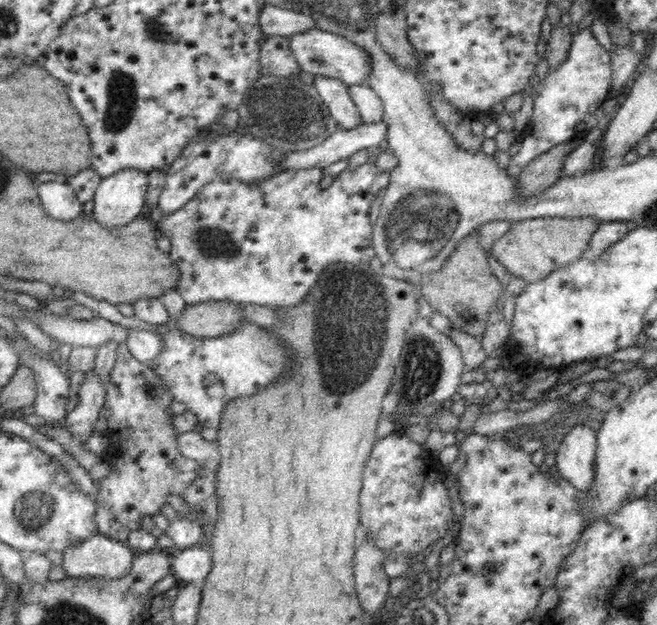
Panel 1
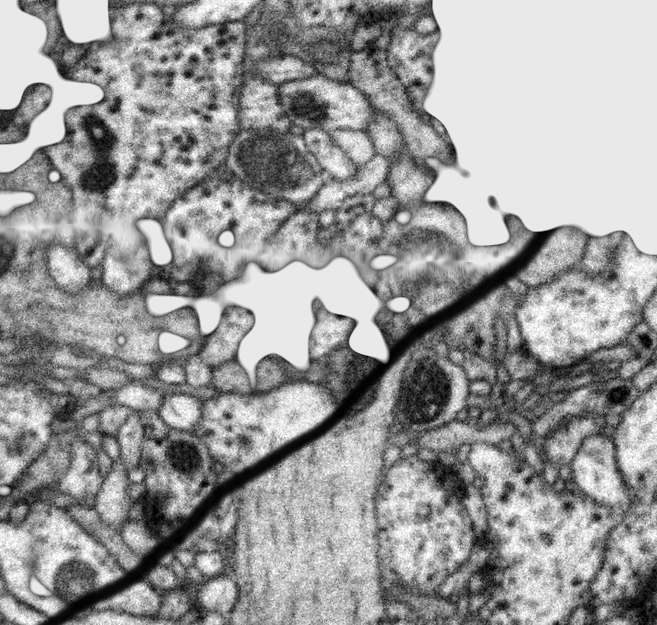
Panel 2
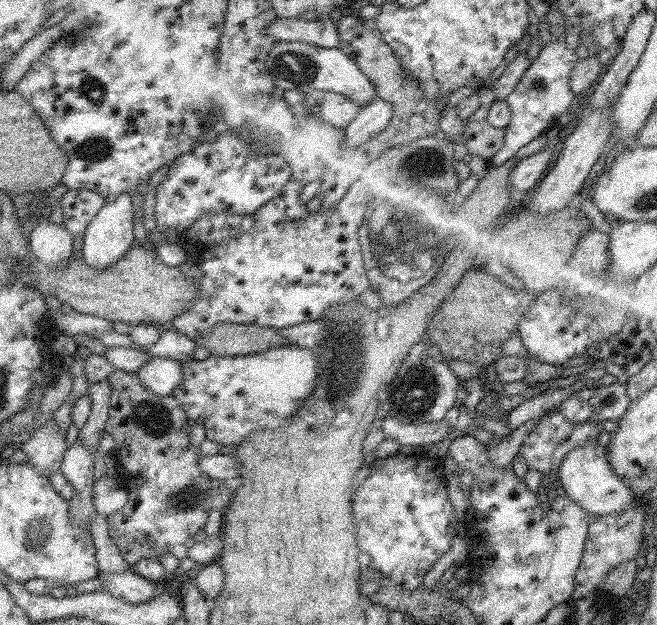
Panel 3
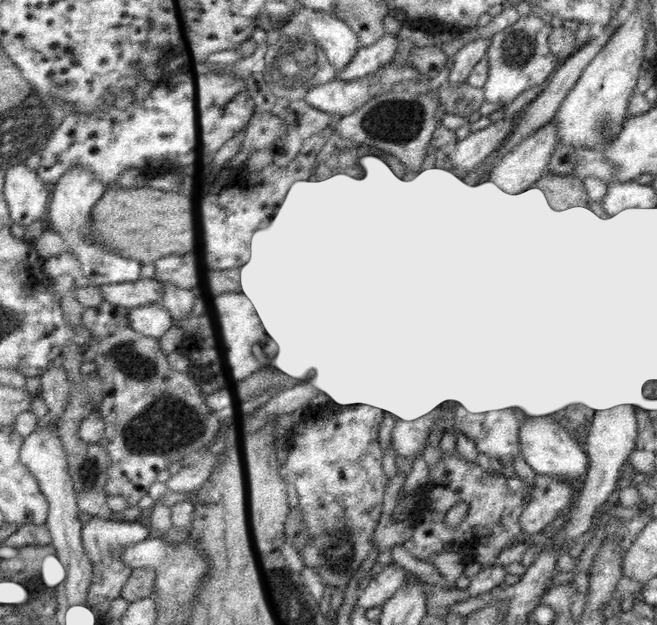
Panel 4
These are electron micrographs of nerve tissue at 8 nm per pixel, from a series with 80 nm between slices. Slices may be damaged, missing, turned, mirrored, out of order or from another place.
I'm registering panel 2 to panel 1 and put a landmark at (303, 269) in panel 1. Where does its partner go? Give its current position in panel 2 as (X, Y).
(321, 319)

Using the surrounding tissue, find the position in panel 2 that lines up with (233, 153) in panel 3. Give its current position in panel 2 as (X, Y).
(238, 188)

